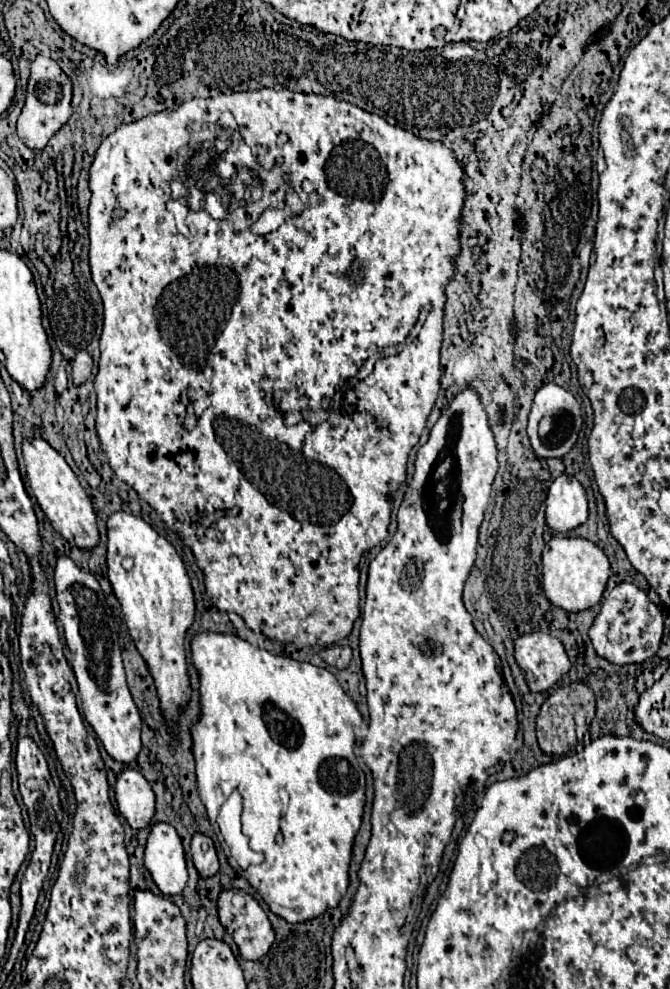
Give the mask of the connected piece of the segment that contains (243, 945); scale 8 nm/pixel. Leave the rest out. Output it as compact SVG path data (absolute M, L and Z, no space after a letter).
M240 889L222 891L218 897L218 917L220 917L220 923L224 925L224 929L232 935L232 939L238 945L240 955L244 959L262 959L268 953L268 949L274 941L274 931L270 927L266 911L260 907L260 903L250 893L240 891Z

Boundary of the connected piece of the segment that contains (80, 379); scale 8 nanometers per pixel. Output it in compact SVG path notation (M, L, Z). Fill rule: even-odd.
M80 351L76 359L72 361L72 381L76 387L80 387L92 373L92 357L86 351Z

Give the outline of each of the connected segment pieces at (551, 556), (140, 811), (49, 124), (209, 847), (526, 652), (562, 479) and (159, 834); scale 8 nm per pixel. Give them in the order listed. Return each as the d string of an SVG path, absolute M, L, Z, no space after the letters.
M554 537L542 553L542 589L544 597L566 613L580 613L594 607L606 589L610 577L610 561L600 547L582 537Z
M124 769L116 777L114 797L118 813L132 829L144 829L154 815L154 793L150 783L136 769Z
M38 55L30 67L26 103L18 117L18 137L24 141L26 147L34 151L42 151L46 147L48 139L70 119L72 115L70 99L72 99L72 81L68 79L68 75L58 67L56 61L52 61L46 55Z
M194 833L190 843L190 853L192 853L194 867L202 877L212 877L218 873L218 855L210 837L202 833Z
M542 631L518 637L514 641L514 657L532 693L552 689L572 667L564 645Z
M560 475L548 489L546 523L558 533L568 533L588 519L588 499L576 477Z
M152 825L144 851L144 865L164 895L182 893L188 881L188 871L182 841L172 825Z

